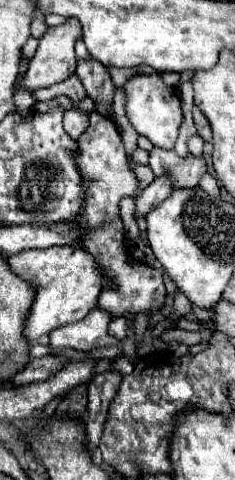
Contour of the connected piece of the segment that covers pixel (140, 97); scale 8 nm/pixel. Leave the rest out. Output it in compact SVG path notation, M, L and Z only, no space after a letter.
M135 73L125 85L125 113L131 125L139 135L145 135L155 147L163 149L173 149L177 135L179 135L179 125L183 121L183 111L181 111L181 99L173 87L167 87L161 81L159 73Z

